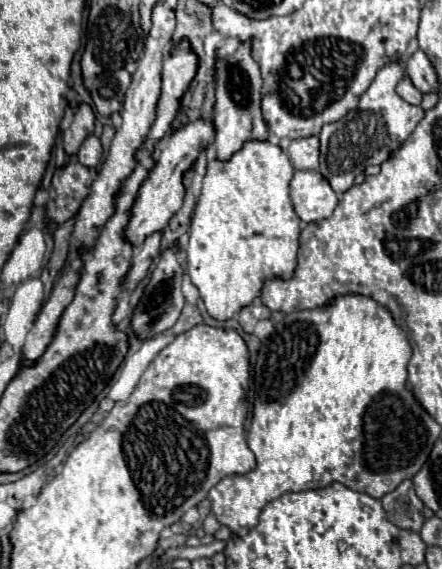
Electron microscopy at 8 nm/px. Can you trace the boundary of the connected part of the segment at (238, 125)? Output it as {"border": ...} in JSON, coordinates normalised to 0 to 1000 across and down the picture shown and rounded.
{"border":[[[545,77],[541,88],[509,102],[495,116],[491,141],[491,179],[486,179],[486,264],[491,281],[518,281],[563,246],[604,246],[609,218],[600,218],[590,197],[590,130],[581,109],[568,102],[563,77]]]}

